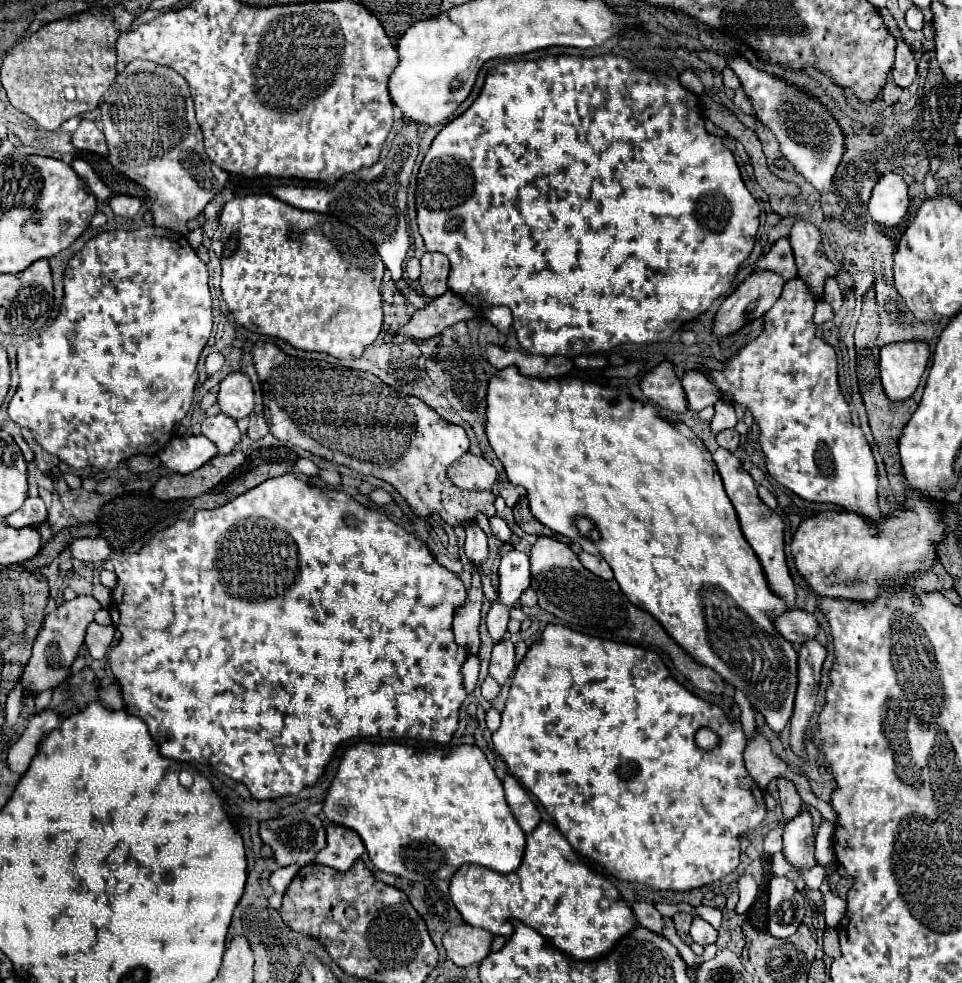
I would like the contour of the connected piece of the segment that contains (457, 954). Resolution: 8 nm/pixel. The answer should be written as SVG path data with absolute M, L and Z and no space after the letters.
M469 924L453 926L443 936L443 948L447 958L453 960L455 966L471 966L479 964L491 952L493 934Z

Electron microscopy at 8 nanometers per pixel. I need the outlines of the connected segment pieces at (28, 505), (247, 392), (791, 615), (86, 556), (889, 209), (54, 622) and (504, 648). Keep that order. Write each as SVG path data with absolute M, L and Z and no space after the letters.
M37 496L37 498L27 498L25 504L21 506L21 510L9 514L5 520L9 526L13 528L27 528L27 526L35 526L39 522L43 522L47 518L48 512L45 510L45 502Z
M233 372L219 384L221 412L241 420L253 410L253 384L245 372Z
M787 610L783 616L773 618L773 624L779 630L779 634L795 646L813 638L819 626L817 620L803 610Z
M79 538L69 544L69 550L81 562L105 562L111 552L105 538Z
M885 172L873 186L869 198L869 214L875 222L889 228L897 228L909 208L907 184L899 174Z
M77 596L75 600L63 602L55 612L45 616L43 628L33 644L33 656L27 662L23 676L21 676L21 684L29 692L39 694L45 690L55 690L69 680L71 664L77 658L77 652L85 640L85 630L93 622L93 614L99 608L101 608L101 604L93 596Z
M501 640L501 644L493 646L491 662L489 662L489 676L497 680L499 686L503 686L515 670L515 648L511 640Z

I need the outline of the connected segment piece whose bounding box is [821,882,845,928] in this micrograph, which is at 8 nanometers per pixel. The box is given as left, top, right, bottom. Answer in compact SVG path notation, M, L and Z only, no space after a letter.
M823 882L823 886L821 886L821 894L825 898L825 920L827 920L827 926L829 928L837 928L839 920L845 914L845 902L829 890L827 882Z

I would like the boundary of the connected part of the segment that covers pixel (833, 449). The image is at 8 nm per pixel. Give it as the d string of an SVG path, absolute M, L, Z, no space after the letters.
M789 280L777 302L764 316L763 334L743 346L739 354L727 362L723 372L709 370L709 376L721 388L725 400L737 400L753 412L753 418L759 424L759 444L765 454L767 472L779 484L807 502L833 504L841 512L853 512L879 526L885 514L879 508L877 464L863 432L851 422L849 406L837 384L835 350L815 336L813 312L815 300L811 292L805 290L803 280Z

